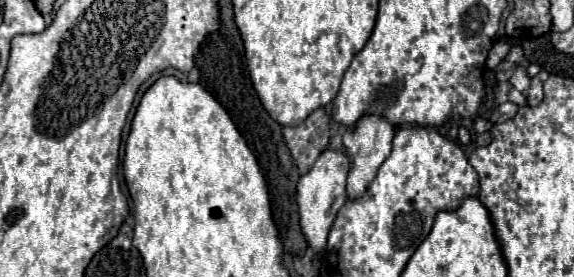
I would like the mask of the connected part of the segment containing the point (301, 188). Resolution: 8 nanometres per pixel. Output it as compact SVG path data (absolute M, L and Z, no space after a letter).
M326 149L316 159L314 167L306 175L302 175L298 179L296 201L298 201L298 211L300 211L300 205L302 205L302 231L304 231L306 239L308 239L308 243L316 249L318 257L322 257L322 253L326 251L328 231L330 231L330 227L334 223L334 217L336 217L338 209L344 205L344 201L348 197L346 195L348 171L350 171L350 159L346 157L346 153Z

